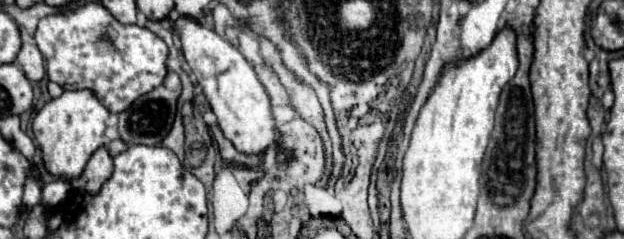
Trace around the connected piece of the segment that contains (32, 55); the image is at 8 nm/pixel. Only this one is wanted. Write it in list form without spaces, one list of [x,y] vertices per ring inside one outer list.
[[[22,45],[16,59],[30,81],[40,81],[44,77],[44,59],[36,45]]]

